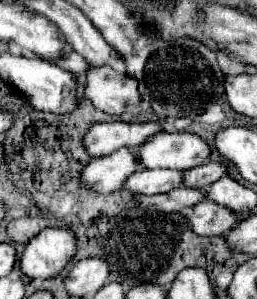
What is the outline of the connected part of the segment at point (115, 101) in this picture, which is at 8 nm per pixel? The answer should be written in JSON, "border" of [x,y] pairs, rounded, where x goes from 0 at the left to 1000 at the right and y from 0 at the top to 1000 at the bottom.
{"border":[[[412,217],[335,237],[327,324],[358,338],[374,365],[436,385],[482,378],[482,351],[545,344],[529,271]]]}

